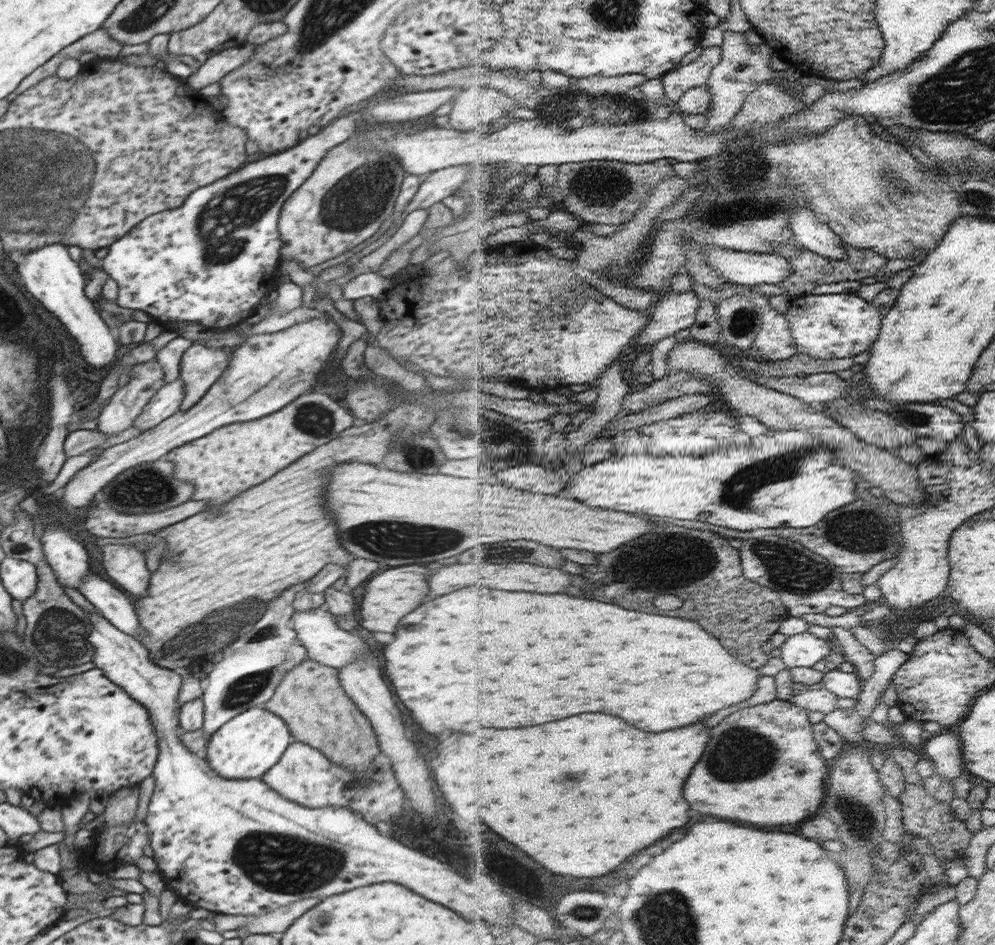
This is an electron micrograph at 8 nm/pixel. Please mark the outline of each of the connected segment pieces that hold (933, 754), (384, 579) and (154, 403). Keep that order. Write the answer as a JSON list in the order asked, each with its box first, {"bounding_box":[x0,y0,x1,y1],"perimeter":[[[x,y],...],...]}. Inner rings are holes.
[{"bounding_box":[925,730,966,782],"perimeter":[[[950,730],[948,734],[933,734],[925,745],[927,756],[935,762],[937,773],[952,782],[966,771],[960,738],[954,732],[958,730]]]},{"bounding_box":[360,564,430,633],"perimeter":[[[416,564],[390,568],[374,578],[370,578],[364,586],[364,596],[360,606],[368,610],[360,610],[363,628],[372,632],[395,633],[398,622],[424,602],[428,596],[428,577],[430,570]]]},{"bounding_box":[132,378,184,431],"perimeter":[[[180,378],[162,385],[160,391],[154,394],[154,397],[146,404],[140,416],[136,417],[132,427],[146,431],[180,411],[180,405],[184,401],[182,386]]]}]

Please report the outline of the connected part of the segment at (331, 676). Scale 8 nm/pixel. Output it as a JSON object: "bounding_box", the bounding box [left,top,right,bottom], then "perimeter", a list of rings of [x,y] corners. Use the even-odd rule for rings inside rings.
{"bounding_box":[262,659,381,772],"perimeter":[[[309,659],[303,660],[281,679],[272,698],[263,703],[262,708],[284,720],[294,740],[310,744],[312,748],[324,752],[328,758],[342,756],[336,764],[344,766],[346,770],[364,772],[373,766],[372,760],[381,752],[379,740],[370,726],[371,722],[354,706],[352,699],[341,687],[338,674],[339,670],[330,666]]]}

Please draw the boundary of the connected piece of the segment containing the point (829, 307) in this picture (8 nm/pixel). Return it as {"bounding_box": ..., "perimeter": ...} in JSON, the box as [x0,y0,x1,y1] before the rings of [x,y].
{"bounding_box":[787,292,885,360],"perimeter":[[[857,292],[793,298],[787,317],[799,352],[824,360],[845,359],[870,351],[882,334],[885,319],[882,307],[864,300]]]}

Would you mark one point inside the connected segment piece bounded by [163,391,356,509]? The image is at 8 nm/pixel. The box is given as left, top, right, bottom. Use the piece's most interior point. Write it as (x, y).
(233, 458)

